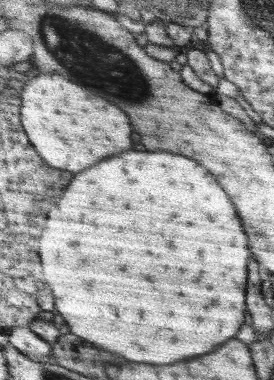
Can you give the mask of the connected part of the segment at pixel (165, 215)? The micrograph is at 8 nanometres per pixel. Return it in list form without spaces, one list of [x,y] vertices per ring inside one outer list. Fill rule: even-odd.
[[[130,150],[130,152],[124,152],[122,156],[108,158],[100,164],[92,166],[90,170],[84,170],[82,174],[78,174],[74,178],[72,186],[68,186],[68,190],[64,192],[64,198],[56,204],[56,210],[52,210],[52,214],[48,218],[48,230],[44,232],[44,238],[42,238],[40,256],[44,258],[44,272],[48,278],[48,284],[54,288],[54,294],[58,296],[58,310],[72,326],[71,332],[76,332],[81,337],[88,338],[90,342],[94,342],[106,350],[118,352],[134,362],[172,364],[172,362],[178,362],[184,358],[210,354],[210,352],[218,350],[220,344],[232,340],[240,332],[240,328],[246,324],[246,314],[248,314],[246,294],[248,294],[248,282],[250,282],[248,272],[250,272],[250,258],[252,258],[248,234],[242,226],[242,220],[238,216],[238,210],[236,210],[232,198],[218,184],[216,176],[210,174],[210,170],[206,166],[200,166],[196,160],[182,156],[182,154]]]

